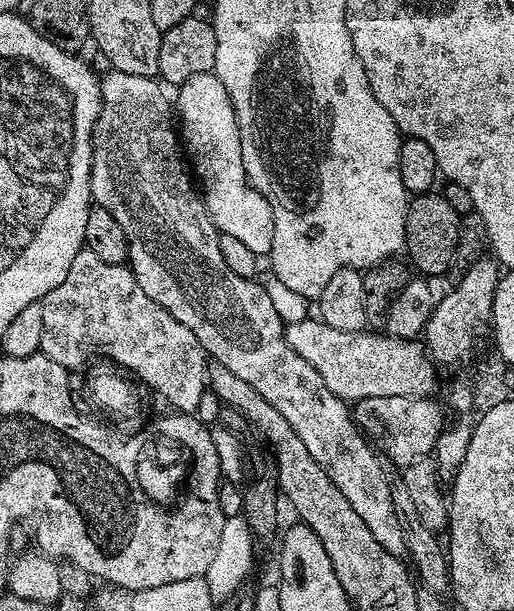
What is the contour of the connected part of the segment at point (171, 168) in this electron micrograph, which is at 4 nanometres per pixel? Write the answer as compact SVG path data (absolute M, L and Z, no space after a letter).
M114 69L108 70L108 72L108 75L104 74L99 81L101 96L99 119L95 122L94 131L91 132L91 198L98 206L109 209L113 213L113 217L117 217L117 225L121 225L121 229L125 229L127 258L131 272L137 277L137 285L141 285L141 289L145 289L145 293L149 293L149 297L153 297L153 301L157 301L170 315L177 317L177 321L181 321L188 327L193 333L193 337L197 337L197 341L201 341L203 350L218 366L229 369L229 373L233 373L237 377L241 377L241 381L253 385L253 389L257 389L257 393L261 393L261 397L265 397L265 401L269 401L269 405L273 405L273 409L277 409L277 413L281 413L281 417L285 417L285 421L289 421L289 425L293 425L297 437L301 437L301 441L305 441L305 449L309 449L309 453L318 461L321 469L325 469L325 473L329 473L333 485L337 485L337 489L341 489L341 493L345 493L345 501L349 501L349 505L353 505L353 509L357 509L361 521L365 521L365 525L369 525L369 533L373 533L373 537L377 537L377 541L381 541L381 545L389 553L402 556L405 551L403 523L401 518L399 519L398 513L395 512L395 503L391 500L391 487L387 484L387 475L383 472L378 457L371 452L370 445L363 440L362 433L355 428L355 423L351 420L350 413L347 412L348 404L327 388L318 368L311 365L309 361L305 361L304 357L299 356L287 344L284 335L285 324L277 313L277 309L273 309L273 301L269 297L266 286L262 282L255 283L254 278L246 279L233 273L233 269L229 269L229 265L225 265L225 257L221 257L221 249L219 248L220 232L215 230L215 222L207 213L207 206L203 204L203 196L197 190L196 184L185 166L185 159L181 154L180 136L177 134L176 128L175 131L171 128L170 115L173 115L173 107L172 104L171 107L167 104L167 95L162 91L164 88L149 75L134 75Z

